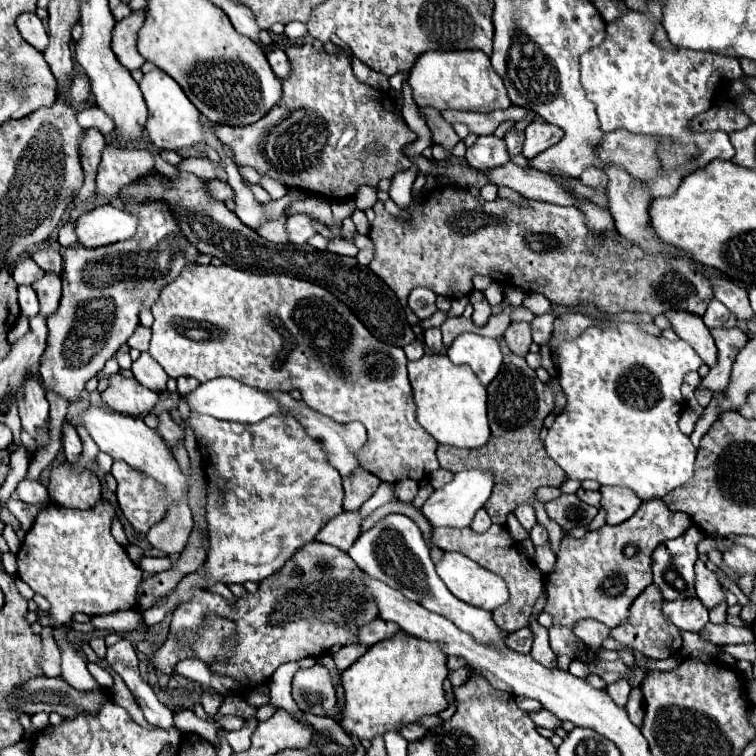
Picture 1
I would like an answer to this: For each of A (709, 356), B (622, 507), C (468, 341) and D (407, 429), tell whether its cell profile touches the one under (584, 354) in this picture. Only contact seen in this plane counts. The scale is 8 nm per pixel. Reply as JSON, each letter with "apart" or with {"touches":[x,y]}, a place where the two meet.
{"A":{"touches":[693,349]},"B":{"touches":[625,487]},"C":"apart","D":"apart"}

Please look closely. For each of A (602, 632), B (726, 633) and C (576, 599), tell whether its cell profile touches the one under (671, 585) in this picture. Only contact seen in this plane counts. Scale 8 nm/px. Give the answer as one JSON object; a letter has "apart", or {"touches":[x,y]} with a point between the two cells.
{"A":"apart","B":"apart","C":{"touches":[658,545]}}

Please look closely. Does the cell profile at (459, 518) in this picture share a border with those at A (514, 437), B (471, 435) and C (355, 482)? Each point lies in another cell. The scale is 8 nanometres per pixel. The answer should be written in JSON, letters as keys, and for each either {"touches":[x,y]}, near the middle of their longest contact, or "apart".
{"A":{"touches":[482,470]},"B":"apart","C":"apart"}

